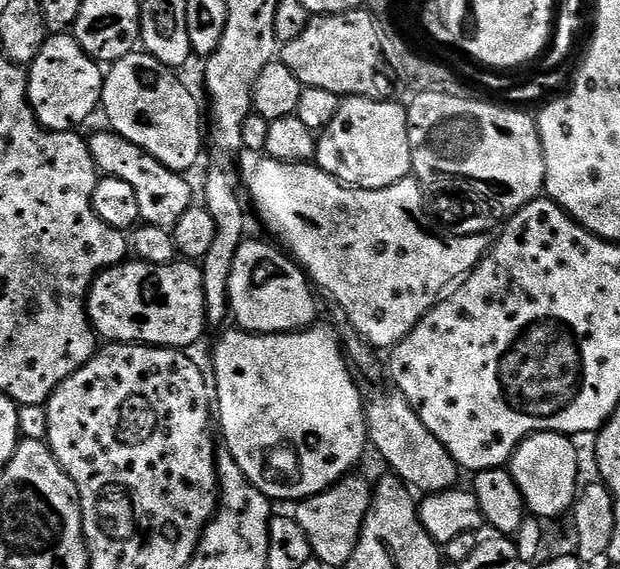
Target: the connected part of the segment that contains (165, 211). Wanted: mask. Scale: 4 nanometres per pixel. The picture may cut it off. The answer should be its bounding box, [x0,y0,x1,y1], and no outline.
[88,132,195,230]

